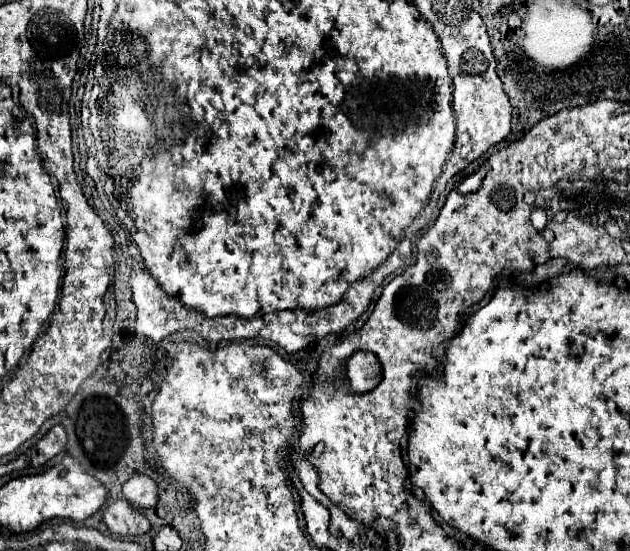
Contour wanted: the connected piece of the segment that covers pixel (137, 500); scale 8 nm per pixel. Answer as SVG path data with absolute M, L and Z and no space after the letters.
M135 474L131 476L123 488L121 488L123 498L135 506L135 508L153 508L157 504L157 486L155 482L145 476L145 474Z

